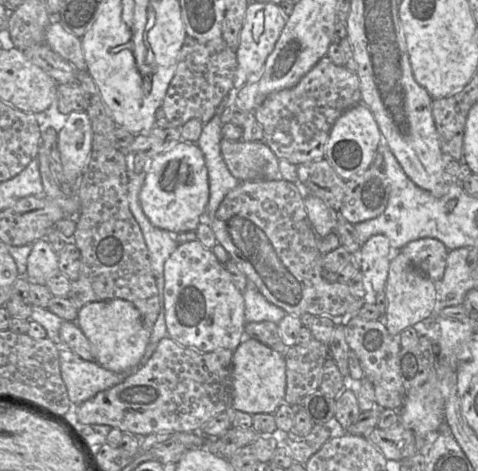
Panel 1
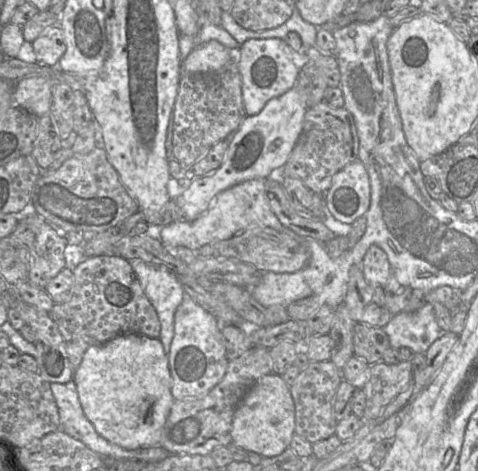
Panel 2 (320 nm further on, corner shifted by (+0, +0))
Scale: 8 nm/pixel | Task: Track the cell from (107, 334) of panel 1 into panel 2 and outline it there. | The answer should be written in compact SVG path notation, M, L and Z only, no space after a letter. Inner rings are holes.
M140 334L120 335L85 351L73 380L86 418L103 438L127 450L161 446L163 427L174 402L168 358L160 338Z

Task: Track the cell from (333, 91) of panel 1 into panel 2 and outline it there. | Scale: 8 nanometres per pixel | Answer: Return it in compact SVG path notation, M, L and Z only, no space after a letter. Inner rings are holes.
M323 100L308 109L299 139L281 171L284 176L298 178L313 192L325 196L334 175L354 161L353 137L358 137L353 115L344 106L332 108Z

